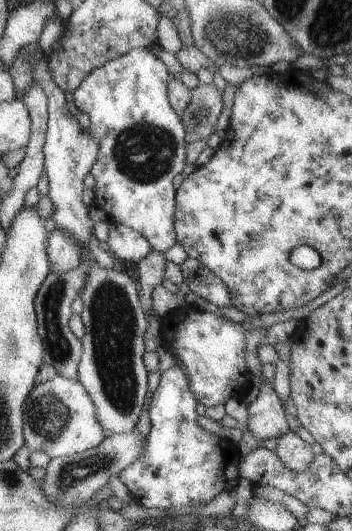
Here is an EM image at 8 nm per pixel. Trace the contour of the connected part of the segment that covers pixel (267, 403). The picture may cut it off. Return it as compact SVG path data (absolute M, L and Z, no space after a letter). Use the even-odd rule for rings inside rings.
M262 379L260 394L248 404L248 432L260 442L271 437L282 436L289 431L283 401L280 400L274 385Z

